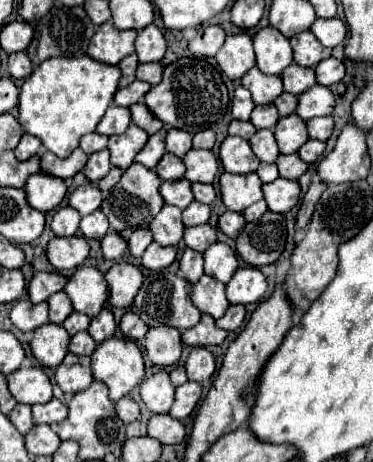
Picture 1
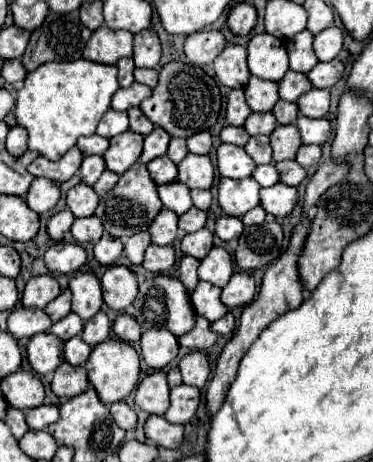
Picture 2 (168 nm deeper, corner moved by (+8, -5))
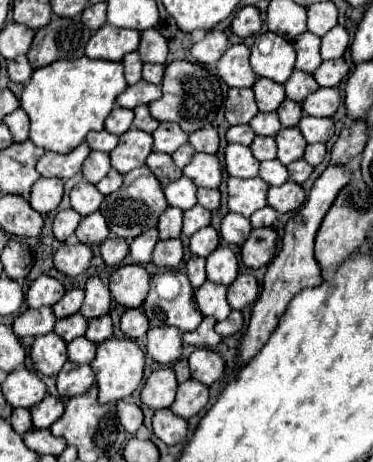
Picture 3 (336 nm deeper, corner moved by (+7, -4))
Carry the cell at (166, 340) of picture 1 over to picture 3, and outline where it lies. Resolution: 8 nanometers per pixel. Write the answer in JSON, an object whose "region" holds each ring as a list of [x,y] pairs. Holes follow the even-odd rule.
{"region":[[[159,326],[147,330],[147,354],[155,362],[171,366],[173,362],[179,360],[181,352],[183,352],[183,342],[181,342],[181,332],[177,328]]]}

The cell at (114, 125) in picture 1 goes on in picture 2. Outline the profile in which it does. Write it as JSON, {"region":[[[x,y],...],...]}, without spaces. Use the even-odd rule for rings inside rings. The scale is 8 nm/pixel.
{"region":[[[108,109],[104,113],[104,117],[100,119],[98,129],[96,129],[96,133],[100,137],[106,137],[106,139],[120,135],[124,131],[128,131],[128,113],[124,113],[124,111],[120,113],[120,111],[114,111],[114,109]]]}

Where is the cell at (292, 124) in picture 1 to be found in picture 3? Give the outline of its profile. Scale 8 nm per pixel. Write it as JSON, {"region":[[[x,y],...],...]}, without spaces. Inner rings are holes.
{"region":[[[297,126],[295,128],[281,128],[275,136],[275,142],[277,142],[277,160],[285,166],[293,160],[299,160],[303,156],[305,146],[307,146],[307,142]]]}

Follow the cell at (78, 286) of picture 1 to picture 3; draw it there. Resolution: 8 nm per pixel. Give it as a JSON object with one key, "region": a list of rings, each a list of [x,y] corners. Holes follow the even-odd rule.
{"region":[[[97,276],[89,278],[85,284],[85,300],[83,300],[83,306],[79,312],[87,320],[99,318],[109,312],[109,304],[111,304],[111,294],[109,294],[107,286],[101,282],[101,278],[97,278]]]}

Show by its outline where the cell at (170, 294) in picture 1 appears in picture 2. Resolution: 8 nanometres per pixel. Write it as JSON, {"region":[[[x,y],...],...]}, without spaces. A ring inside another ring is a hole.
{"region":[[[156,275],[156,277],[148,277],[148,279],[140,281],[140,291],[132,303],[130,315],[140,323],[142,331],[168,329],[176,337],[188,333],[196,323],[196,313],[192,311],[190,295],[188,295],[186,287],[180,283],[180,279],[168,277],[168,275]]]}

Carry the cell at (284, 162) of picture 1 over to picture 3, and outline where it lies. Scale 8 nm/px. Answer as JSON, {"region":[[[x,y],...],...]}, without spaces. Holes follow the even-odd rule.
{"region":[[[295,160],[295,162],[287,164],[287,170],[289,170],[289,180],[303,184],[309,178],[309,174],[313,172],[313,166],[309,166],[305,160]]]}

